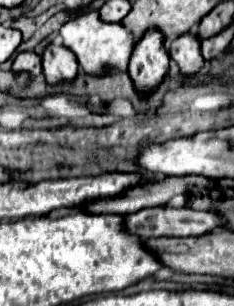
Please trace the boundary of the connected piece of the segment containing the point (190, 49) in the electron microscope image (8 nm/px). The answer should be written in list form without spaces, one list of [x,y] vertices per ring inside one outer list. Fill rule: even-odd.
[[[194,32],[182,34],[182,38],[170,42],[168,54],[178,64],[182,76],[198,76],[204,66],[204,58],[200,54],[200,40]]]

